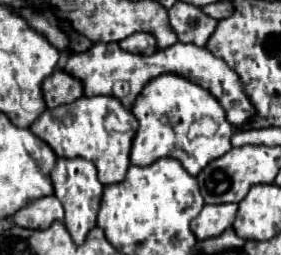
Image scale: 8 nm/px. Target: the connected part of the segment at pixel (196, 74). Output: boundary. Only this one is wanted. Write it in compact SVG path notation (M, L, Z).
M95 43L91 47L91 51L85 51L83 55L71 55L65 65L65 71L69 71L71 75L75 75L77 79L83 81L87 97L111 95L111 87L115 81L127 81L131 85L131 93L127 97L123 97L123 107L127 107L127 109L133 107L139 91L151 79L155 79L163 73L177 73L189 81L193 81L195 85L209 89L217 97L217 101L223 105L223 109L227 113L227 121L231 125L239 127L255 115L255 109L251 107L247 95L243 95L243 87L239 87L239 77L235 75L235 71L231 71L223 63L223 59L211 55L211 51L207 51L205 47L197 47L197 45L175 43L173 47L155 51L153 55L135 55L135 53L123 51L117 43Z

